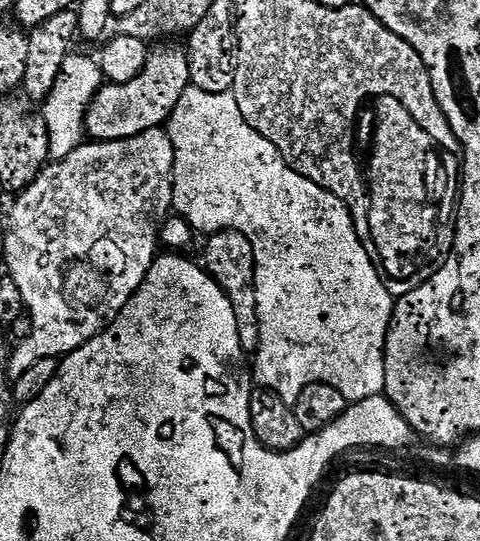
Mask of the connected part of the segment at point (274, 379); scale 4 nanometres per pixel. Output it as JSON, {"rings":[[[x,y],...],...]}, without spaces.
{"rings":[[[189,84],[186,92],[182,92],[182,100],[174,108],[166,123],[166,133],[172,141],[172,149],[176,151],[176,159],[172,161],[172,196],[176,210],[189,210],[193,220],[208,225],[217,232],[235,232],[250,247],[256,261],[255,288],[260,291],[260,322],[264,322],[264,350],[260,350],[260,374],[264,382],[276,386],[284,398],[296,398],[300,386],[304,382],[312,382],[312,378],[324,378],[324,382],[332,382],[332,386],[340,386],[348,398],[378,397],[384,394],[384,345],[388,339],[388,325],[392,323],[394,309],[394,294],[384,287],[385,279],[366,245],[365,239],[360,239],[356,231],[356,222],[348,211],[349,203],[331,192],[323,190],[309,178],[304,178],[300,171],[292,169],[288,161],[266,140],[266,136],[259,134],[255,128],[242,116],[235,96],[202,92],[202,88]]]}

